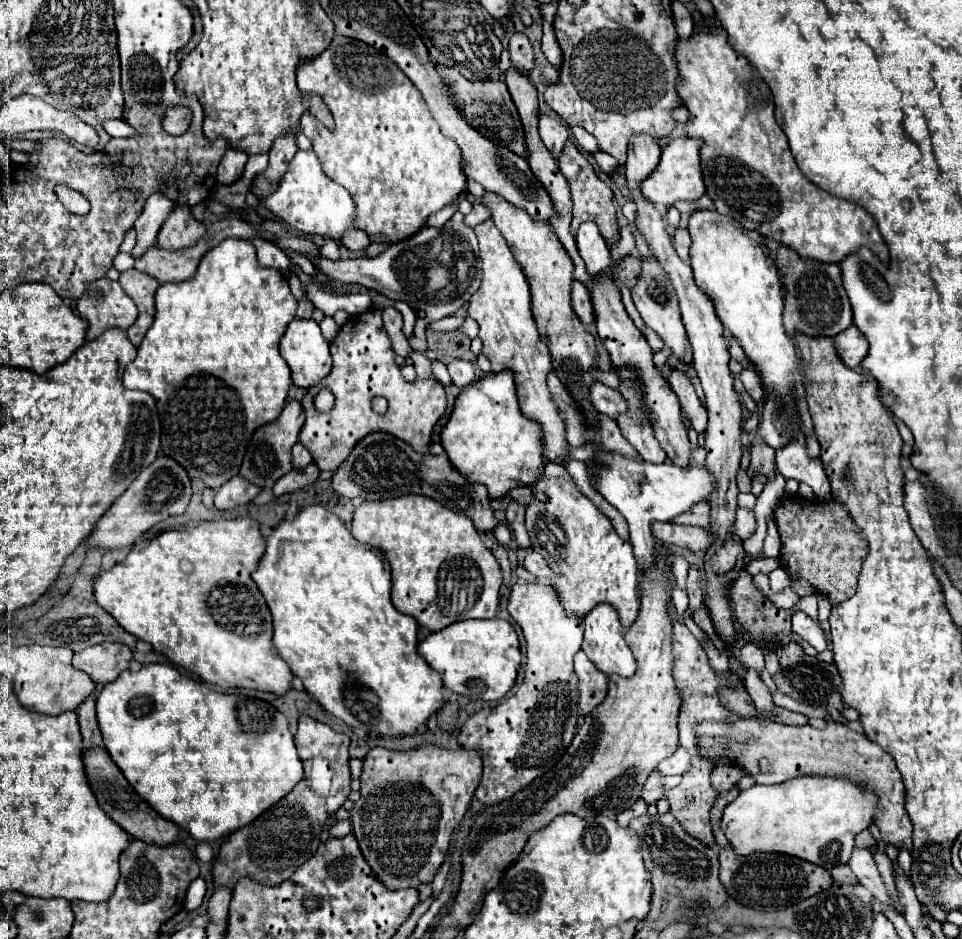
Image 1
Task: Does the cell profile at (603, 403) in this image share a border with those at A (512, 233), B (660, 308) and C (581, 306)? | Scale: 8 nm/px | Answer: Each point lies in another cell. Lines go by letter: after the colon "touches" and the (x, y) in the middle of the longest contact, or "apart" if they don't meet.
A: touches (590, 399)
B: apart
C: apart

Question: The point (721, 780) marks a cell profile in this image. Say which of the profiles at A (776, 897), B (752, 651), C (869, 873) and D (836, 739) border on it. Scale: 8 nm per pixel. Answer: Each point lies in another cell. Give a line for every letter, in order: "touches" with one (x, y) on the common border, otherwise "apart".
A: touches (727, 790)
B: apart
C: apart
D: touches (731, 765)

